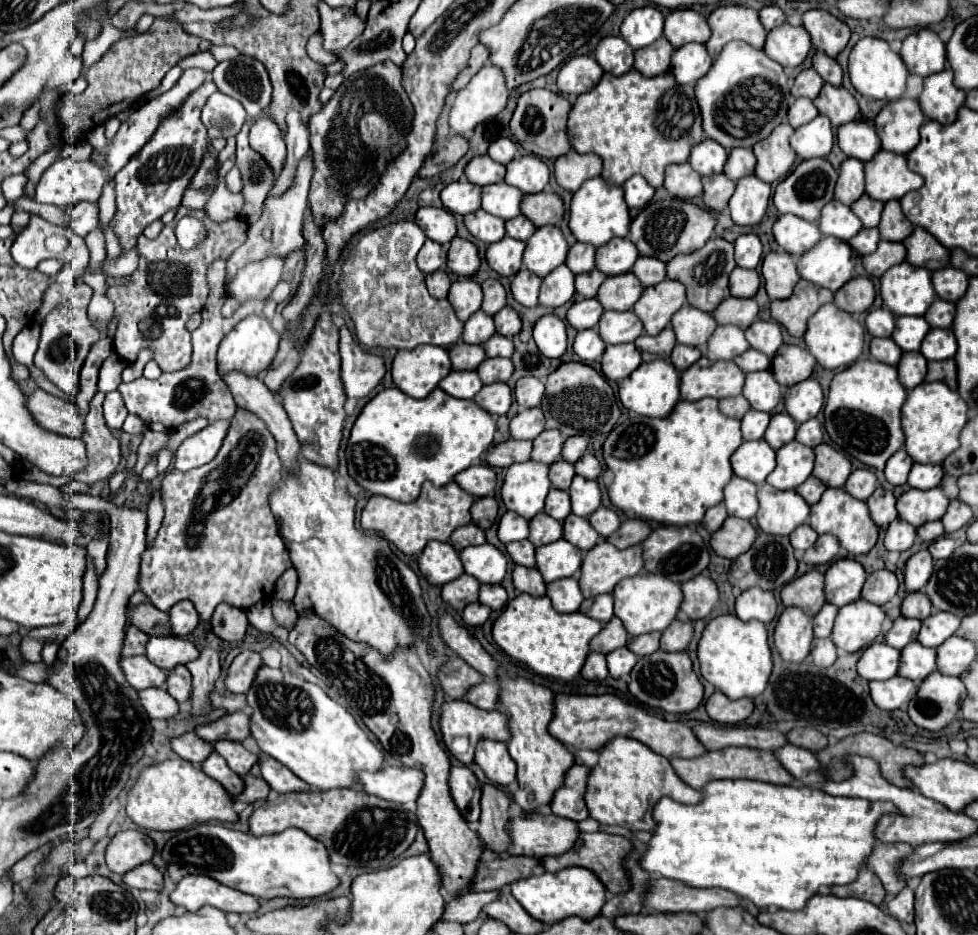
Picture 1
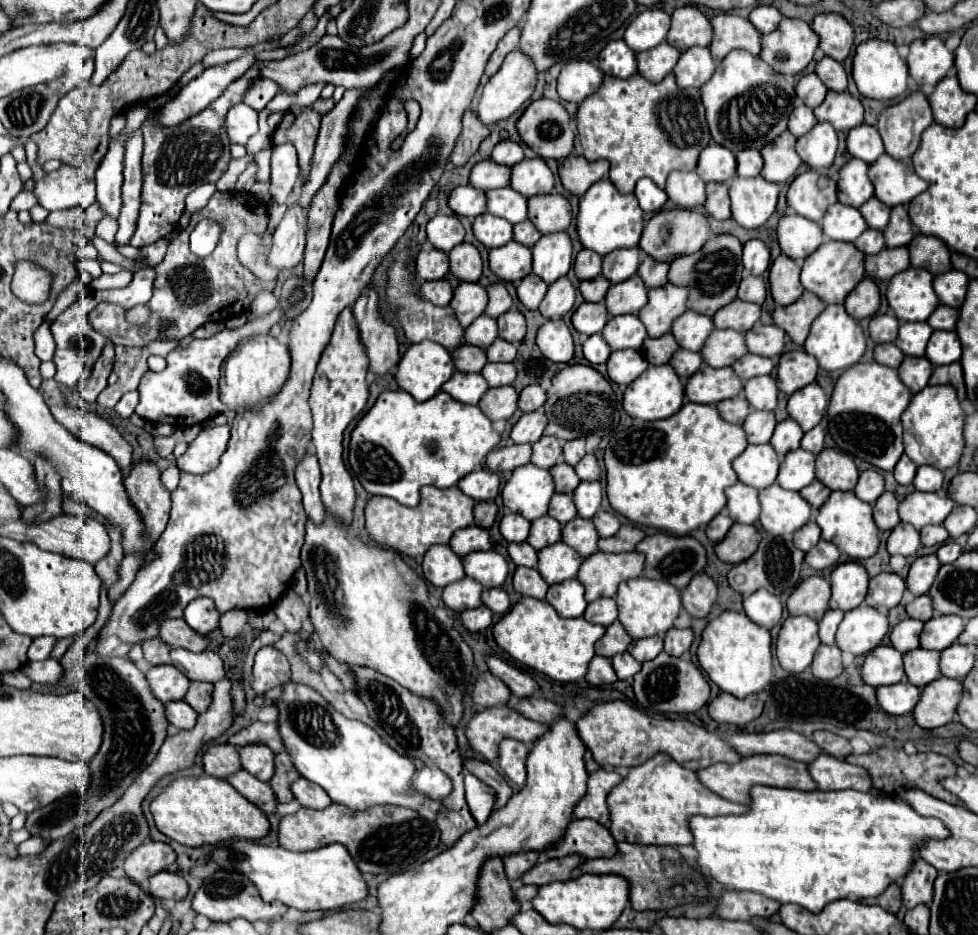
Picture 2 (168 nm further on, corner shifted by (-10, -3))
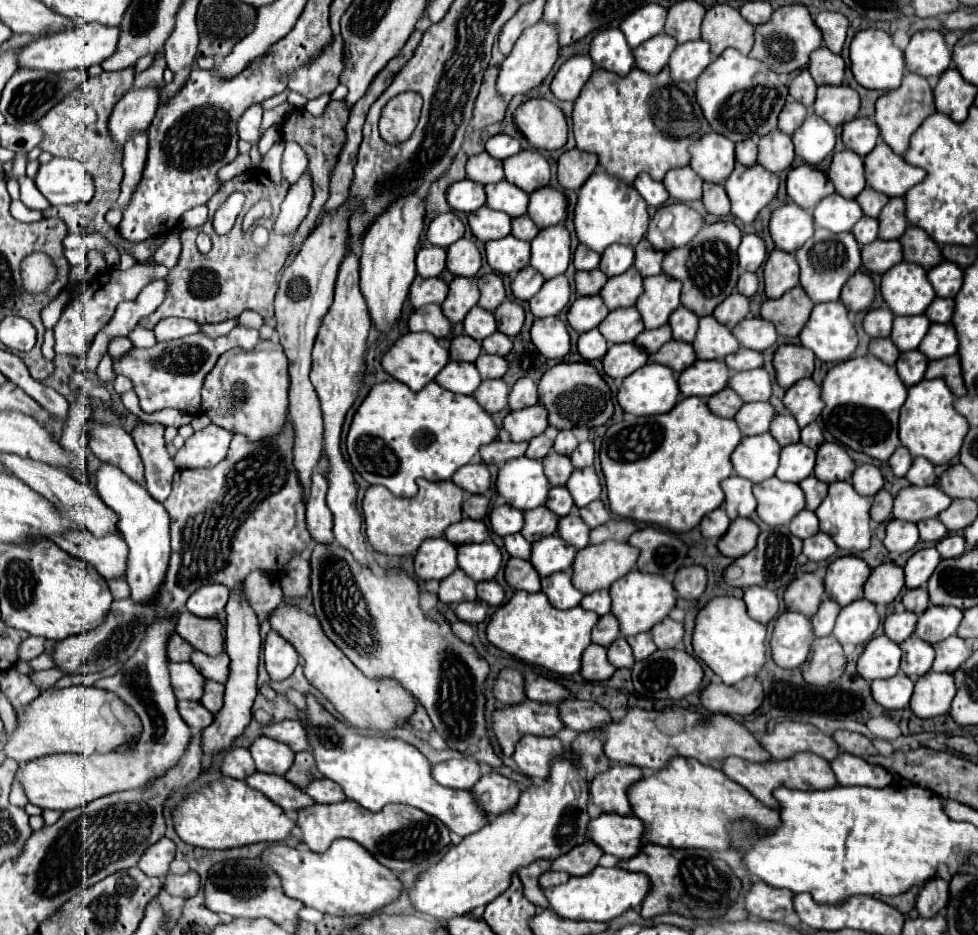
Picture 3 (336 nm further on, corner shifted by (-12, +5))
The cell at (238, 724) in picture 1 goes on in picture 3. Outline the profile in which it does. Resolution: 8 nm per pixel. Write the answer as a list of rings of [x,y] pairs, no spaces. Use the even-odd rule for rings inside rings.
[[[281,720],[281,722],[269,722],[261,728],[261,734],[273,740],[279,740],[287,744],[291,750],[307,750],[307,736],[299,720]]]

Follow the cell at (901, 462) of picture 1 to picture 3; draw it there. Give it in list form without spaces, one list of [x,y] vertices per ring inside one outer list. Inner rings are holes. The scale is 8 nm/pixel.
[[[899,446],[895,450],[895,454],[889,458],[889,466],[891,466],[891,470],[893,470],[895,476],[905,476],[907,470],[911,468],[911,464],[913,464],[913,456],[903,446]]]

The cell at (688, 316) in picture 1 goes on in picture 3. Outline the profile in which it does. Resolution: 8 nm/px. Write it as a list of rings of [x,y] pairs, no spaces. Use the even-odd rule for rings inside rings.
[[[679,306],[671,318],[669,318],[669,326],[675,328],[675,340],[683,340],[683,342],[693,342],[697,328],[699,328],[699,316],[695,312],[691,312],[685,306]]]

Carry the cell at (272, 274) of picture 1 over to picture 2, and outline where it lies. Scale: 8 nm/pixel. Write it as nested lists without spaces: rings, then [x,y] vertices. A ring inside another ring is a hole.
[[[291,204],[273,232],[273,248],[269,252],[269,262],[279,272],[291,272],[295,264],[303,260],[307,232],[307,212],[301,206]]]

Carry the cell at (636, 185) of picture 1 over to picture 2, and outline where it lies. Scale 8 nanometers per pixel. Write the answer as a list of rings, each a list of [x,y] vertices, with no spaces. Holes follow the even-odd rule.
[[[641,178],[635,186],[635,196],[639,200],[639,206],[643,212],[659,212],[663,204],[667,202],[665,190],[657,188],[651,178]]]

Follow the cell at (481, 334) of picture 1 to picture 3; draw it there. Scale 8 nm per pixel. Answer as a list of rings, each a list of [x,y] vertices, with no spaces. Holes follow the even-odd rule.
[[[475,306],[475,308],[467,314],[467,318],[463,320],[463,326],[465,326],[467,336],[471,336],[471,338],[475,338],[475,340],[479,340],[479,342],[481,342],[483,338],[491,336],[491,334],[497,330],[497,326],[495,326],[495,314],[489,312],[489,310],[483,310],[483,308],[479,308],[479,306]]]

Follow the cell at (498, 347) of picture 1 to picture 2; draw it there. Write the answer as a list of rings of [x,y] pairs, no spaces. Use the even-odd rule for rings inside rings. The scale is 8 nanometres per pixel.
[[[497,338],[493,342],[493,346],[489,346],[485,352],[487,352],[489,362],[513,362],[515,354],[517,354],[517,348],[513,344]]]

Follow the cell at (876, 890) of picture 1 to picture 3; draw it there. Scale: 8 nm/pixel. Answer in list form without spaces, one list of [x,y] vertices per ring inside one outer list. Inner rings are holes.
[[[911,886],[911,888],[909,888],[907,892],[903,892],[903,894],[897,894],[897,896],[877,896],[877,898],[879,898],[881,902],[885,902],[885,904],[897,908],[901,914],[907,914],[907,912],[913,908],[913,904],[915,904],[917,892],[919,892],[919,888],[917,888],[917,886]]]

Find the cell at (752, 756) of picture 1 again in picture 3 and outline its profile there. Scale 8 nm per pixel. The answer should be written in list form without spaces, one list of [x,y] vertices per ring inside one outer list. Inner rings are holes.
[[[799,752],[799,754],[785,758],[785,760],[769,760],[769,762],[759,762],[759,764],[729,756],[723,760],[721,772],[727,778],[741,784],[745,790],[749,790],[757,800],[761,800],[769,808],[777,808],[777,802],[773,798],[773,790],[779,786],[797,788],[797,790],[819,790],[819,788],[833,788],[837,784],[829,762],[825,758],[819,758],[813,752]]]

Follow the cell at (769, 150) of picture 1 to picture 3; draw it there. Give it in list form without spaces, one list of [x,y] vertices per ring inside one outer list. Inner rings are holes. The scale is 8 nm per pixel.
[[[773,130],[771,134],[763,136],[759,140],[759,158],[757,162],[771,170],[771,172],[783,172],[791,168],[795,160],[795,146],[789,134],[783,134],[781,130]]]

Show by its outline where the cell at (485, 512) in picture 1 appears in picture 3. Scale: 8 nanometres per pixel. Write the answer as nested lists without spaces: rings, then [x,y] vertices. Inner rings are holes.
[[[467,496],[463,502],[463,512],[473,520],[483,520],[487,516],[489,498],[487,496]]]

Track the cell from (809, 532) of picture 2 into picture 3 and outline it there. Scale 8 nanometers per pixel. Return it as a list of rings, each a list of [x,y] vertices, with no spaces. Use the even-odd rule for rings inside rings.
[[[801,510],[791,520],[789,528],[791,528],[791,534],[795,534],[801,540],[805,540],[805,538],[809,538],[809,536],[813,536],[813,534],[819,532],[819,518],[811,510]]]

